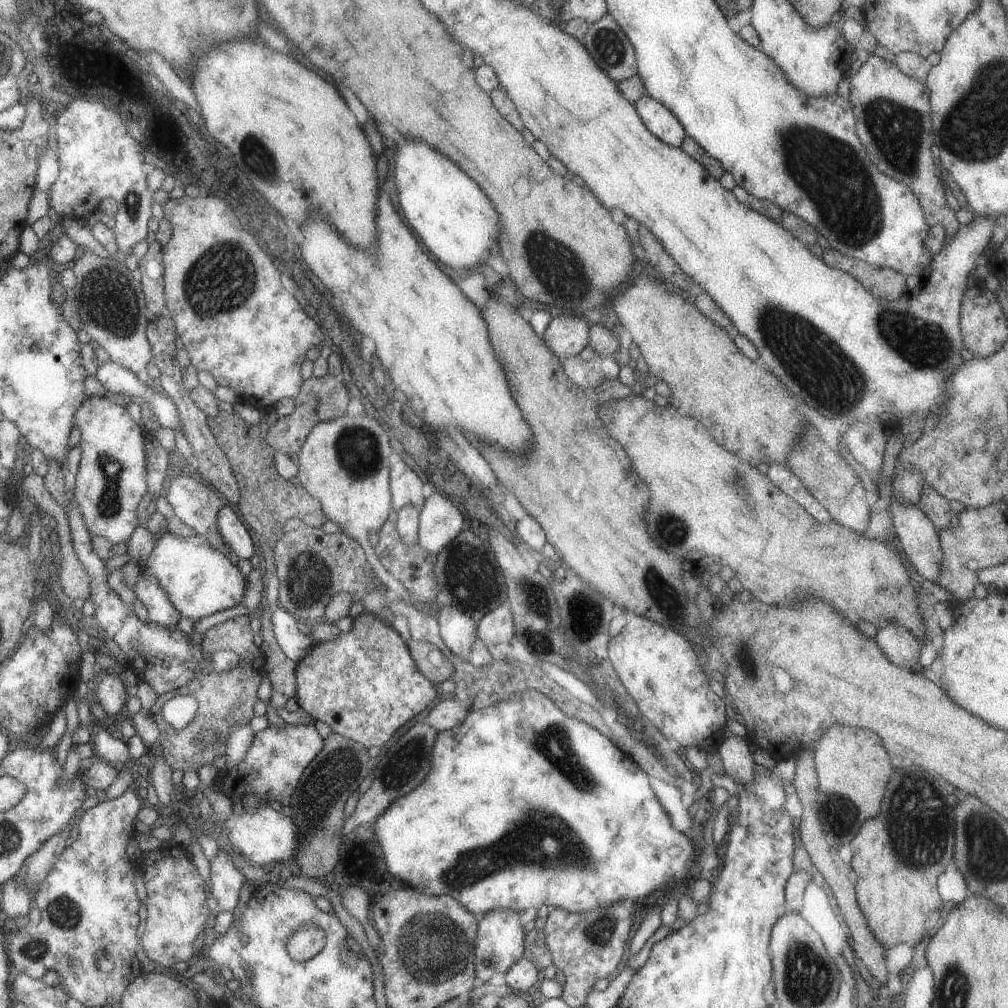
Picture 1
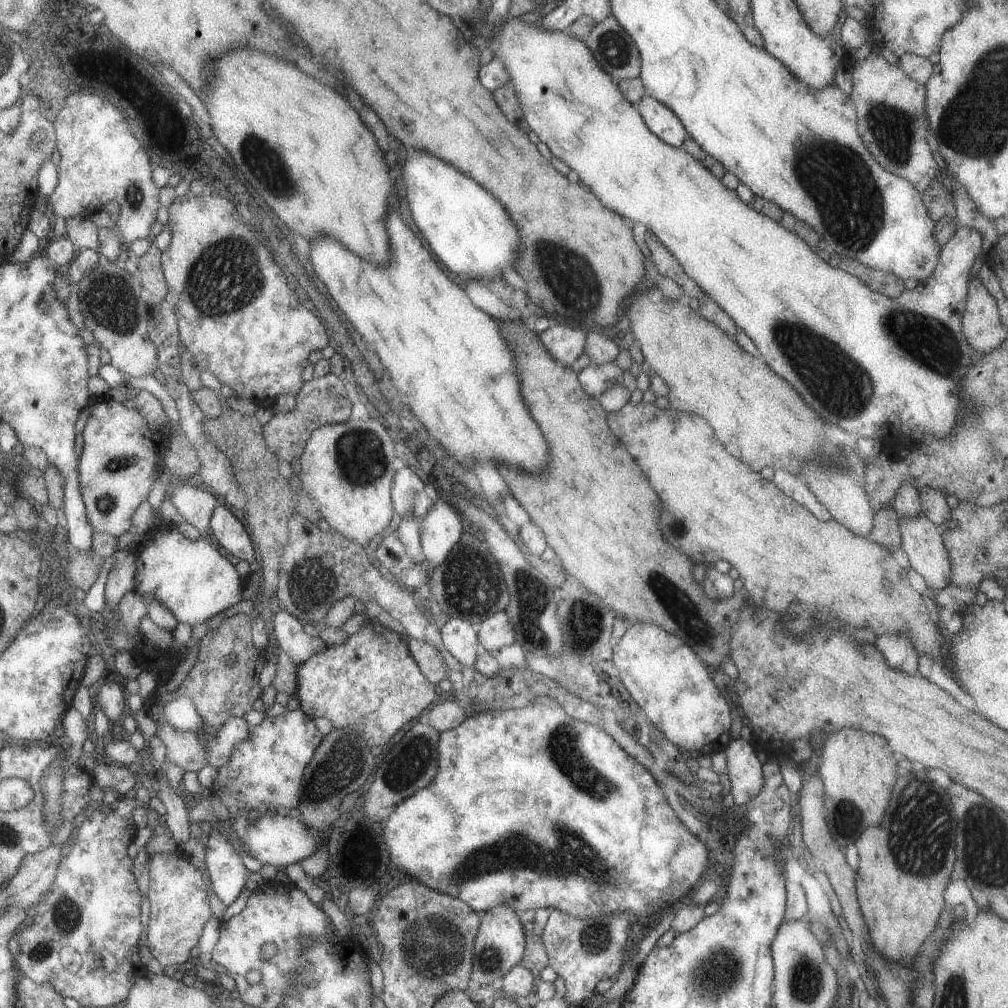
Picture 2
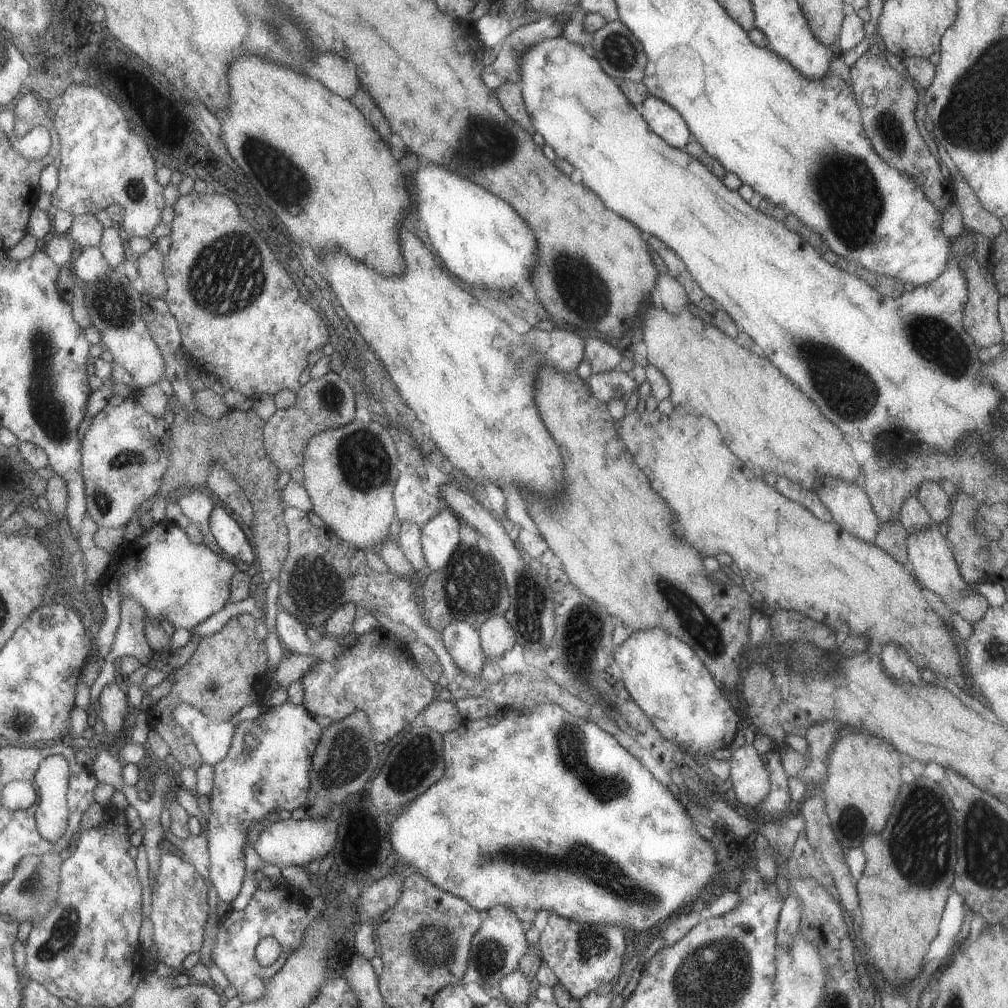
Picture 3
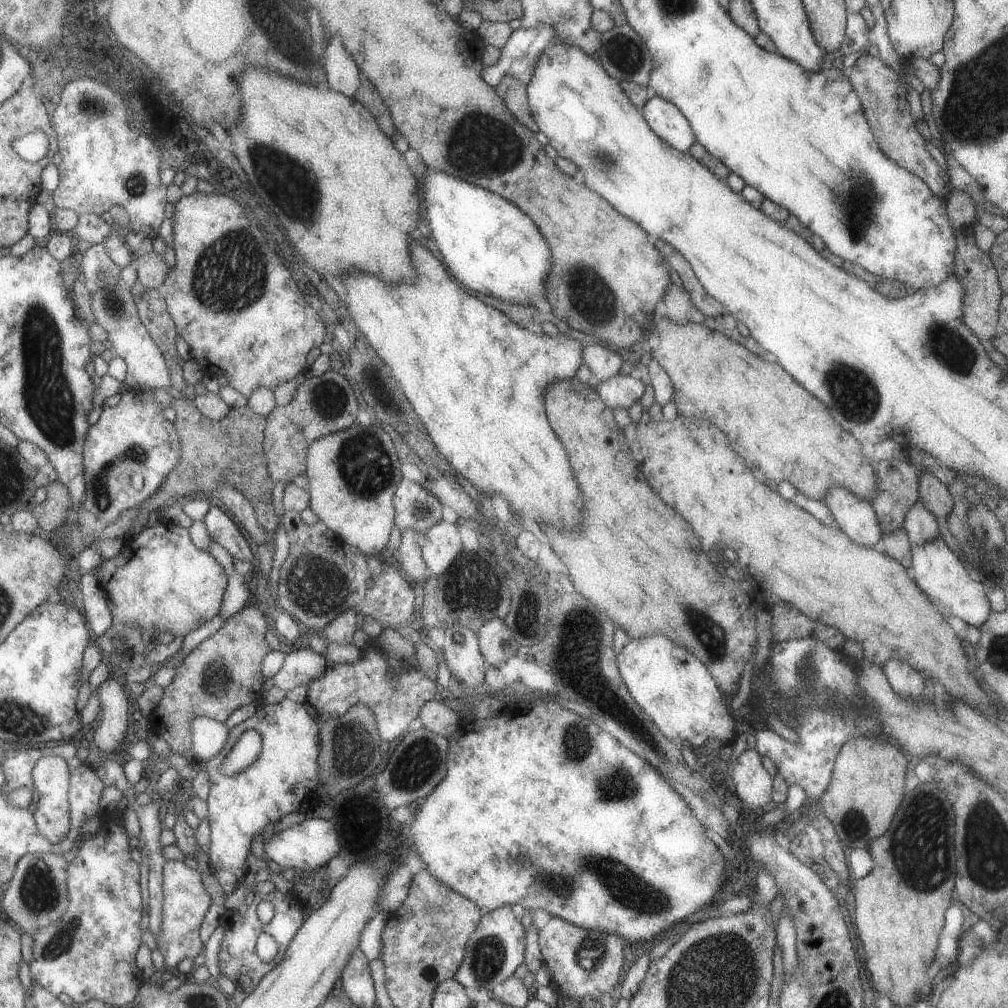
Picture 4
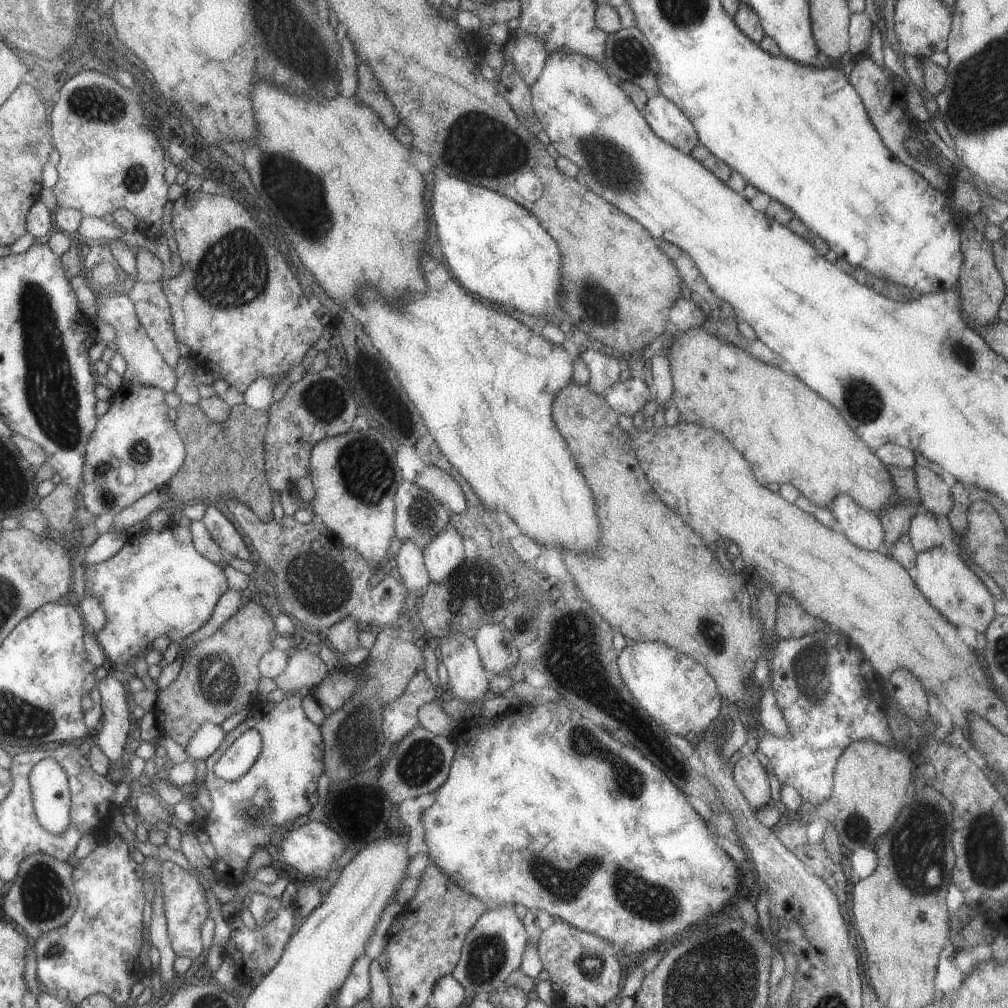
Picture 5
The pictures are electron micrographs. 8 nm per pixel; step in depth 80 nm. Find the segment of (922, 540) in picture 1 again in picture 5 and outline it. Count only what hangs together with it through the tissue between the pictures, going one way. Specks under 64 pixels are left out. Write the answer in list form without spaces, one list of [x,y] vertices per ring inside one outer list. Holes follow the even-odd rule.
[[[933,547],[916,553],[912,579],[923,598],[936,608],[955,628],[967,626],[973,632],[984,632],[996,615],[994,597],[985,584],[967,567],[965,561],[948,547]]]

